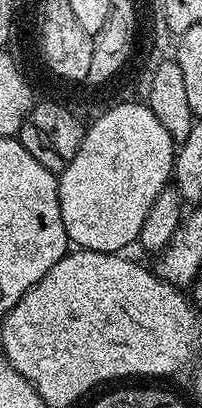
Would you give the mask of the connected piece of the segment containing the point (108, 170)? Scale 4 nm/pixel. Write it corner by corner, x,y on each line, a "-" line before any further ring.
147,103
120,104
102,113
89,125
77,154
58,176
62,222
69,241
80,250
109,254
123,253
128,250
124,248
135,245
146,222
146,214
150,214
150,206
154,206
162,190
169,187
173,179
172,165
177,151
166,126
154,118

